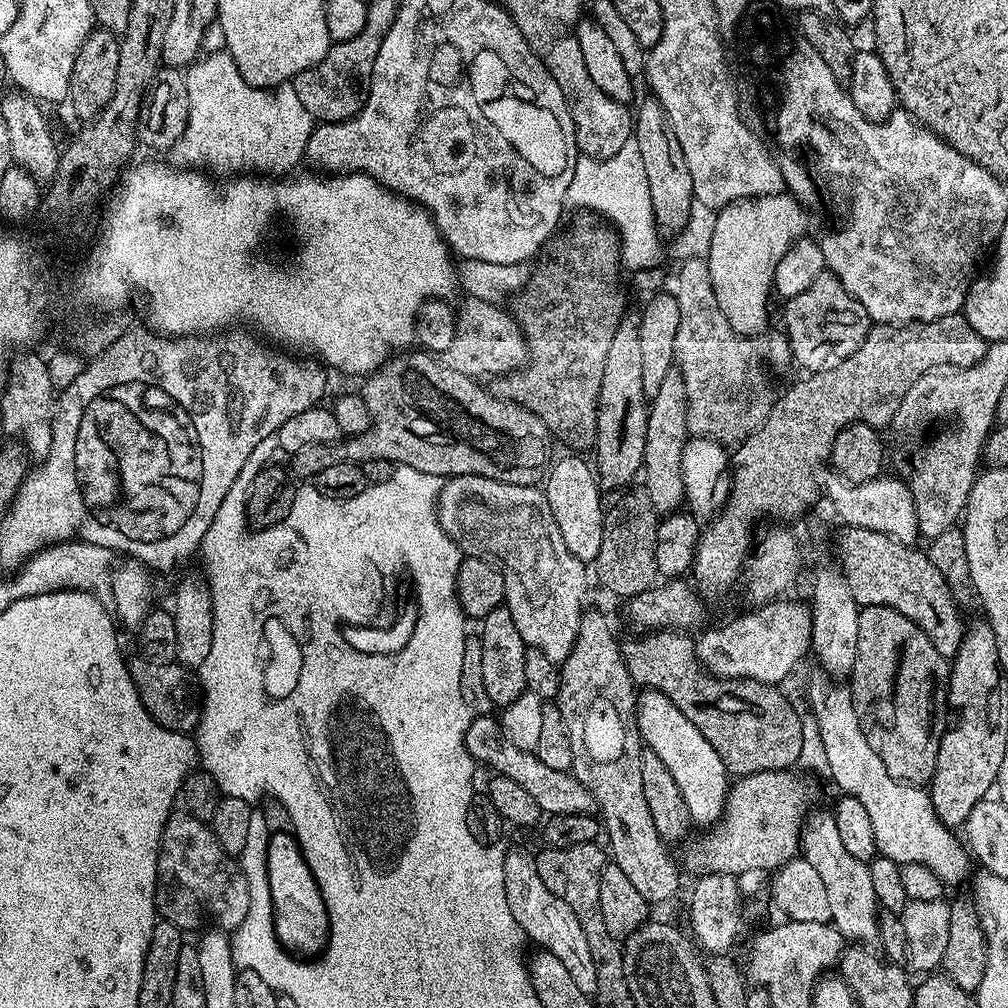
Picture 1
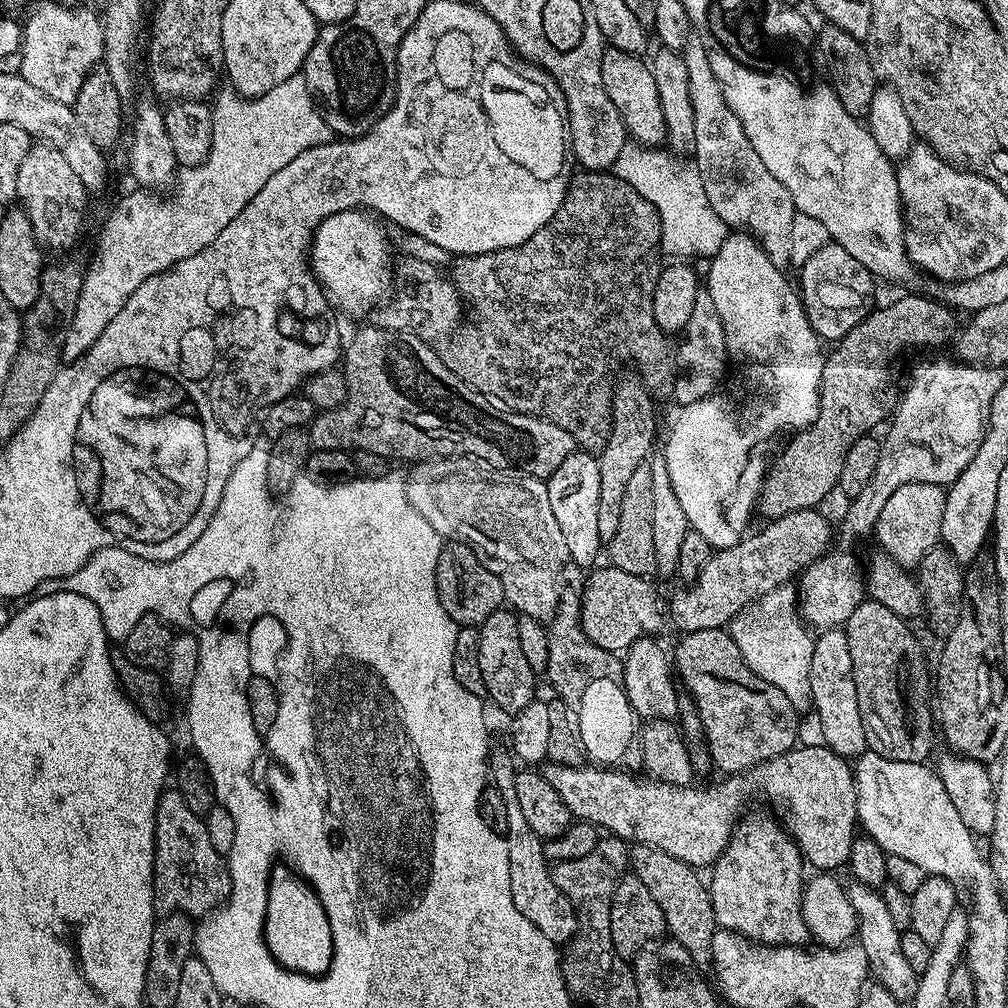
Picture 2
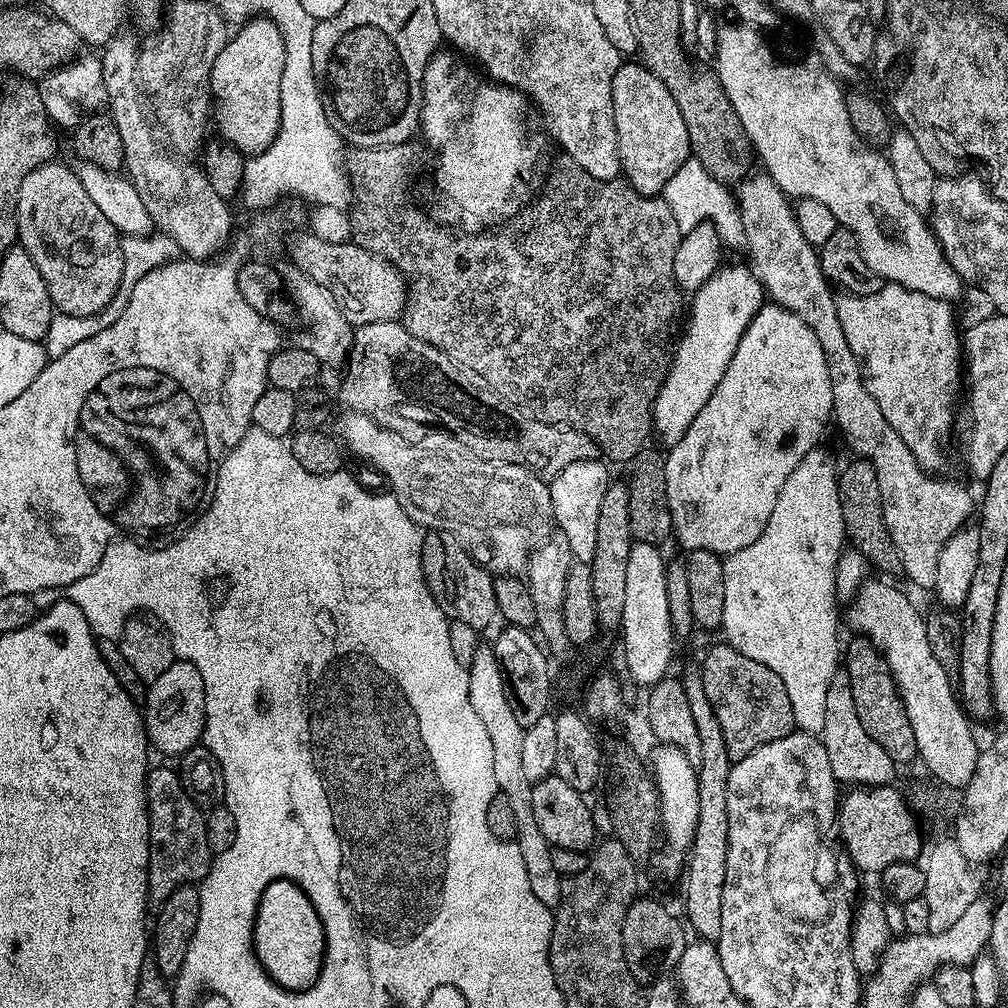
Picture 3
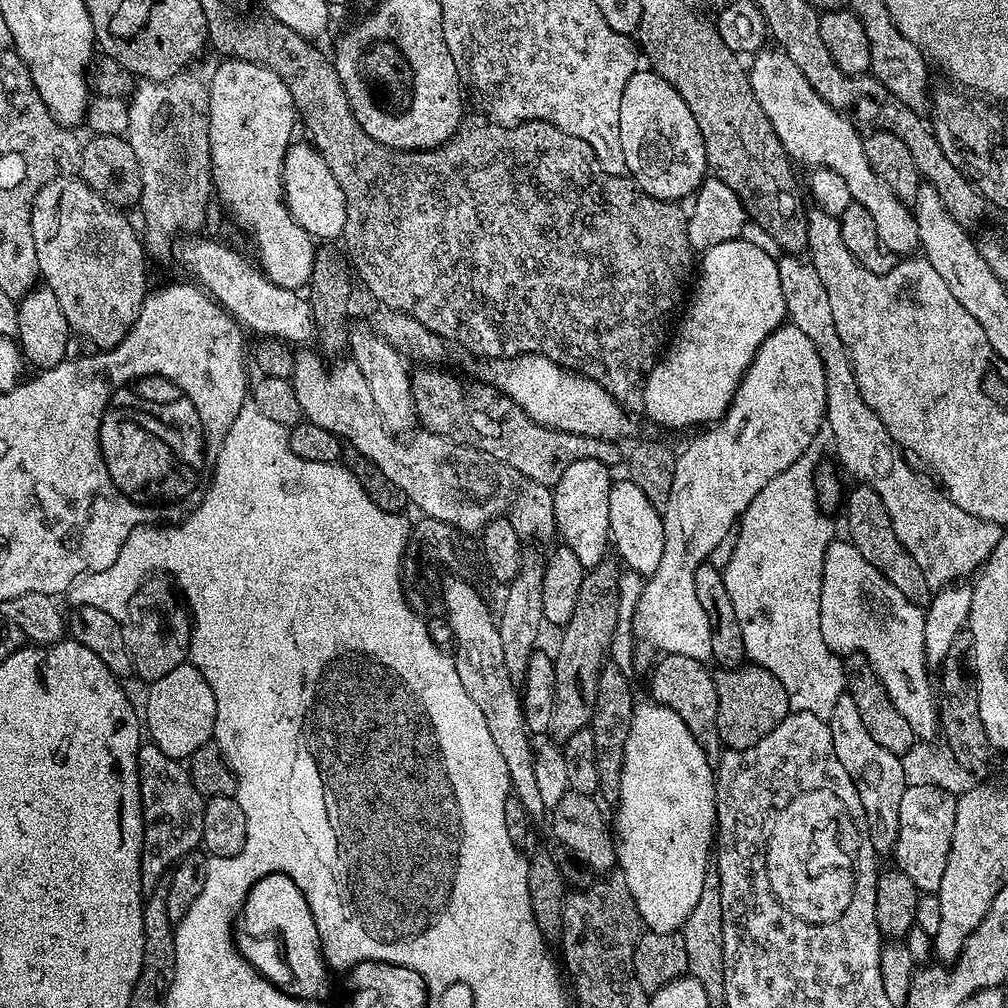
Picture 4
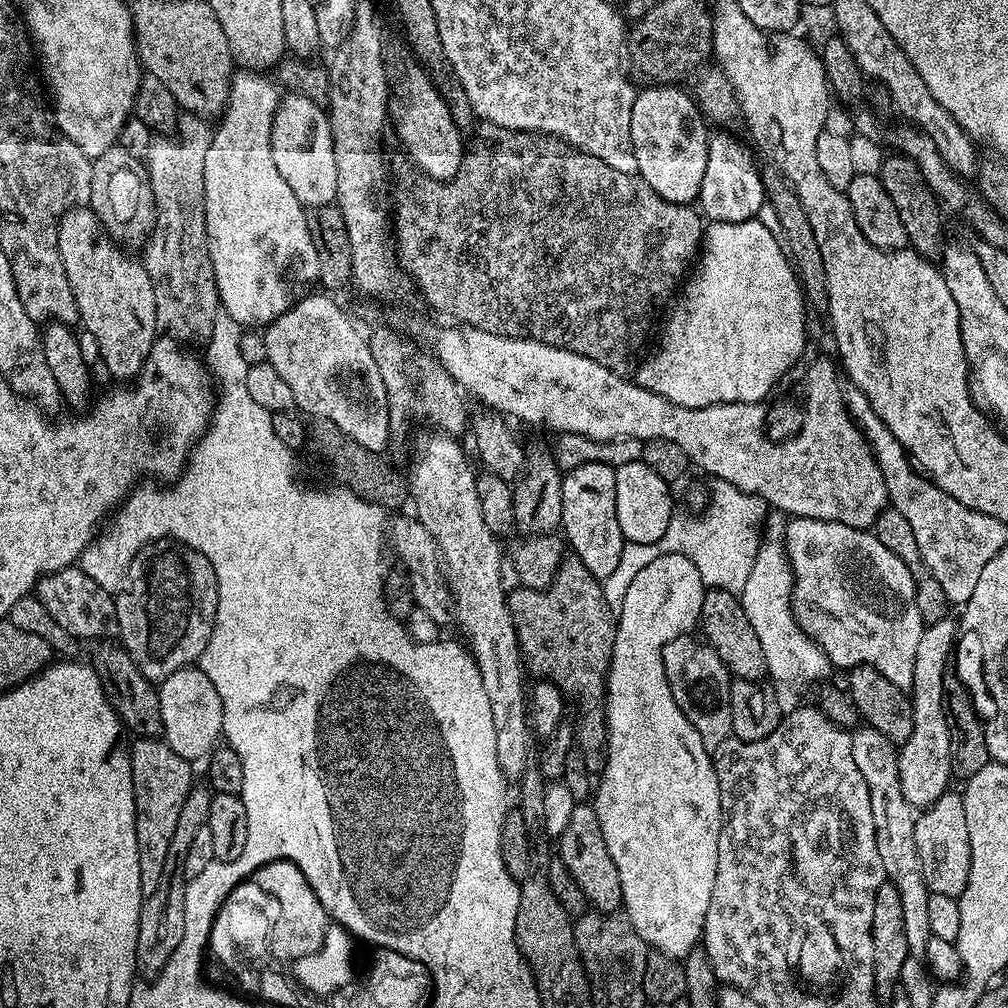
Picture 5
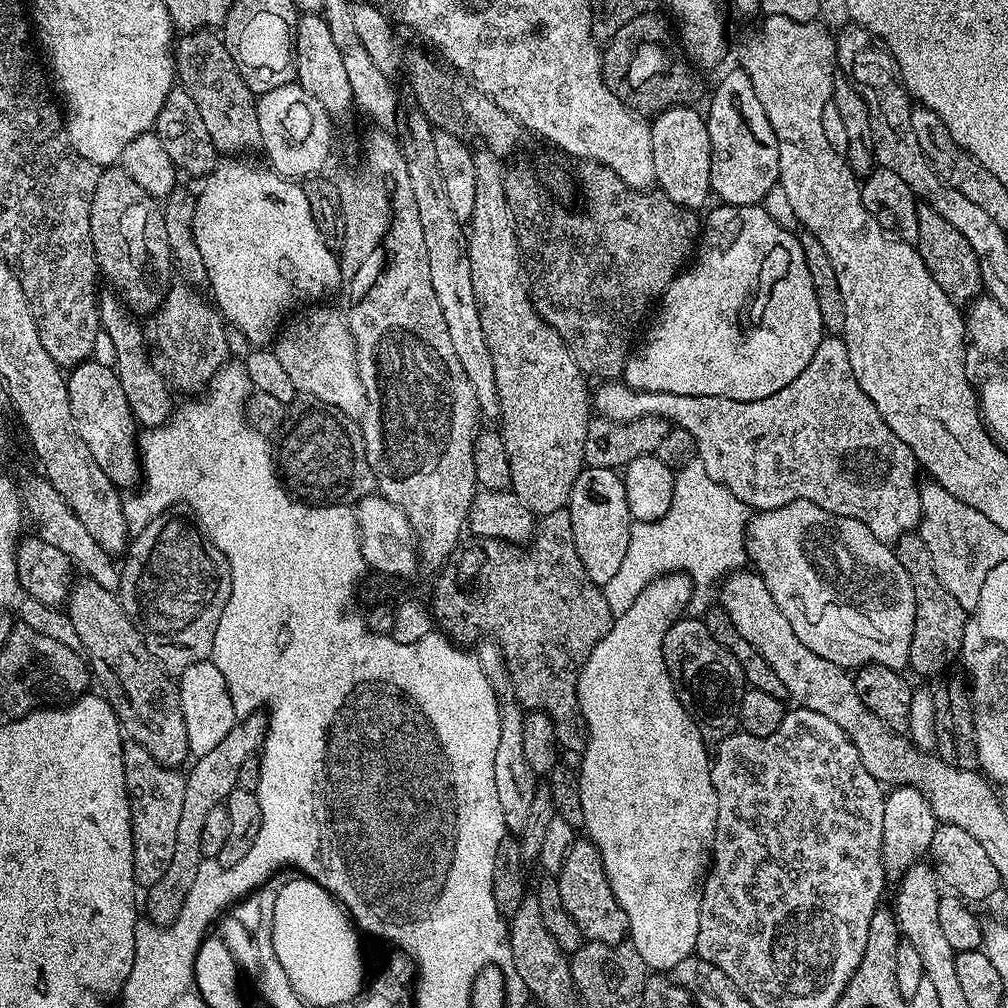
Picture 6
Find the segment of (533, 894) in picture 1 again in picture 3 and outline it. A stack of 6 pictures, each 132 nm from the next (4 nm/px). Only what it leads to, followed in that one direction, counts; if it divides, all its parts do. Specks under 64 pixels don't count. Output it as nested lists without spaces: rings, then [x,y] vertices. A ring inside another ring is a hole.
[[[481,646],[474,654],[474,662],[467,665],[468,697],[470,706],[474,706],[474,714],[478,714],[482,726],[486,726],[486,734],[490,737],[490,747],[494,754],[494,782],[497,789],[506,798],[510,798],[510,807],[514,809],[516,823],[515,844],[522,850],[522,862],[526,862],[526,874],[530,877],[530,890],[534,890],[534,898],[548,908],[555,909],[560,901],[560,882],[562,872],[556,869],[554,849],[542,834],[538,822],[534,822],[534,802],[532,801],[533,781],[526,778],[522,767],[522,738],[524,728],[518,726],[514,719],[514,710],[510,710],[510,698],[504,682],[504,671],[496,660],[492,647]]]

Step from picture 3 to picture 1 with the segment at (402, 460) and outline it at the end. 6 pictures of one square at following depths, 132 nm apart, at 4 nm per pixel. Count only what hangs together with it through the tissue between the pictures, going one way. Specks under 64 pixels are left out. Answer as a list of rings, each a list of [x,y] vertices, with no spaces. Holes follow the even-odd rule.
[[[453,476],[443,481],[440,495],[436,498],[436,517],[442,530],[446,530],[448,537],[460,547],[464,556],[473,556],[479,560],[490,562],[500,571],[504,579],[506,607],[510,610],[510,614],[514,618],[514,626],[518,626],[518,634],[522,634],[525,645],[529,648],[542,650],[542,654],[546,654],[546,658],[563,662],[572,653],[572,647],[578,638],[580,617],[582,609],[585,607],[585,605],[583,606],[584,591],[588,588],[588,576],[584,573],[585,561],[574,558],[574,554],[570,554],[570,550],[566,550],[566,542],[562,542],[562,534],[558,531],[558,522],[554,522],[554,514],[550,514],[550,502],[545,498],[543,491],[532,484],[503,484],[485,476]]]

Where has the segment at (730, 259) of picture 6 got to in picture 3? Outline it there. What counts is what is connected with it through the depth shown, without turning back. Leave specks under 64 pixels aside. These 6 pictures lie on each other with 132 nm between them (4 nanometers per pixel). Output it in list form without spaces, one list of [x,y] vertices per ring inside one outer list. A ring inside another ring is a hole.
[[[732,264],[729,268],[727,266],[717,268],[698,291],[691,293],[690,300],[692,300],[692,313],[689,316],[687,313],[686,327],[672,353],[672,365],[668,368],[666,378],[658,390],[656,401],[652,403],[652,431],[655,439],[660,439],[665,446],[682,442],[686,430],[690,430],[690,422],[698,418],[698,410],[706,406],[710,394],[714,394],[718,382],[722,382],[722,374],[726,374],[726,366],[730,364],[734,350],[738,350],[738,342],[746,326],[750,326],[754,314],[765,303],[766,293],[759,276],[751,267],[743,268],[740,264]]]

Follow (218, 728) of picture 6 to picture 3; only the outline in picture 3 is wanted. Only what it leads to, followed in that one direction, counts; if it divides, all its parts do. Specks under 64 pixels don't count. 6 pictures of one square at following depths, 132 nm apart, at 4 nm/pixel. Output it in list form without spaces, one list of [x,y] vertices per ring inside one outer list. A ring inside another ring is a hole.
[[[173,659],[170,670],[148,684],[146,703],[142,708],[148,742],[153,749],[168,756],[180,756],[201,743],[206,722],[206,686],[198,666],[188,660]]]

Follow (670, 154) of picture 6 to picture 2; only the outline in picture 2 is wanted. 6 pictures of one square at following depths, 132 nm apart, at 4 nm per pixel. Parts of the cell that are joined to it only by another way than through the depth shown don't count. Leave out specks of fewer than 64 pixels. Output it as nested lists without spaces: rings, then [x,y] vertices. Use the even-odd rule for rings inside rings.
[[[609,47],[602,62],[602,86],[610,94],[610,102],[620,111],[627,135],[635,143],[660,146],[665,143],[668,131],[666,118],[662,114],[662,102],[658,102],[658,89],[649,65],[639,55]]]

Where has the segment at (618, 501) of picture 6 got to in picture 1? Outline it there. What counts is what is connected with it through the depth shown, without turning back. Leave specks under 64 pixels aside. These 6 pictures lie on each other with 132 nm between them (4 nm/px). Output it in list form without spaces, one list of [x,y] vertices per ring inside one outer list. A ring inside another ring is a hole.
[[[568,455],[572,456],[562,457],[556,465],[553,463],[547,469],[548,485],[543,485],[542,491],[550,502],[550,514],[554,514],[554,522],[558,522],[558,531],[562,534],[562,542],[566,542],[566,550],[570,550],[574,558],[595,562],[601,549],[606,504],[600,501],[602,489],[593,465],[580,457],[583,455]]]

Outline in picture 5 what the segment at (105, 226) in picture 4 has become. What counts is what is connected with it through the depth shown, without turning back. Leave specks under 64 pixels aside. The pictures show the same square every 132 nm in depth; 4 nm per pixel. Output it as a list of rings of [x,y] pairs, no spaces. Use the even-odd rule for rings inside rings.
[[[88,206],[71,208],[60,218],[56,245],[62,258],[62,266],[66,270],[66,278],[70,282],[70,290],[76,299],[79,323],[83,330],[94,334],[95,341],[98,342],[99,363],[110,375],[118,379],[115,381],[128,382],[135,379],[140,375],[140,370],[158,339],[154,286],[150,282],[150,274],[146,274],[143,263],[137,257],[135,260],[131,251],[125,250],[108,235],[102,222]]]

